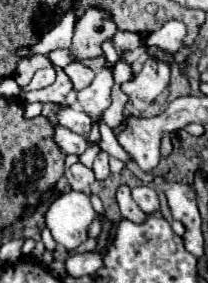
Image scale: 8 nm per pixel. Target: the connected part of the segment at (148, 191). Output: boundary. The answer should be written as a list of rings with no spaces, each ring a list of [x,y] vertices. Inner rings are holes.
[[[140,185],[140,187],[134,187],[132,189],[132,199],[138,203],[138,207],[144,211],[144,213],[154,213],[158,211],[158,195],[152,187],[148,185]]]

